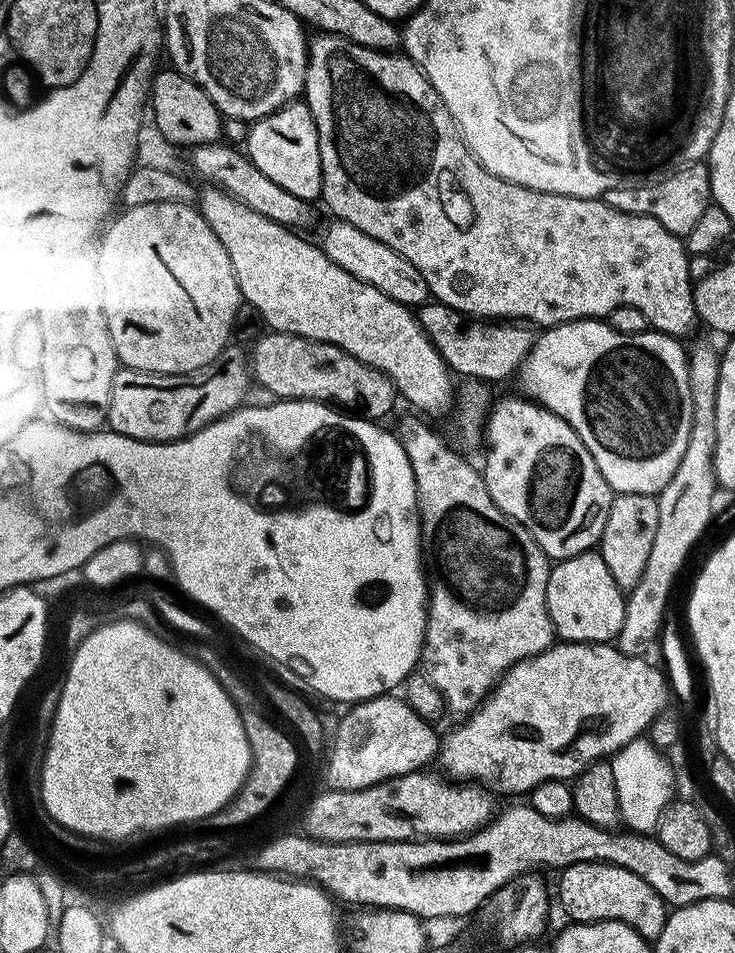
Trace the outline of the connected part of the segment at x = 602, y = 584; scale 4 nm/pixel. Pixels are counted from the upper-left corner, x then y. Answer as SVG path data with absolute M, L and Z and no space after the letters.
M599 551L583 552L551 565L546 586L546 606L553 633L573 644L606 644L622 630L626 596L602 562Z

